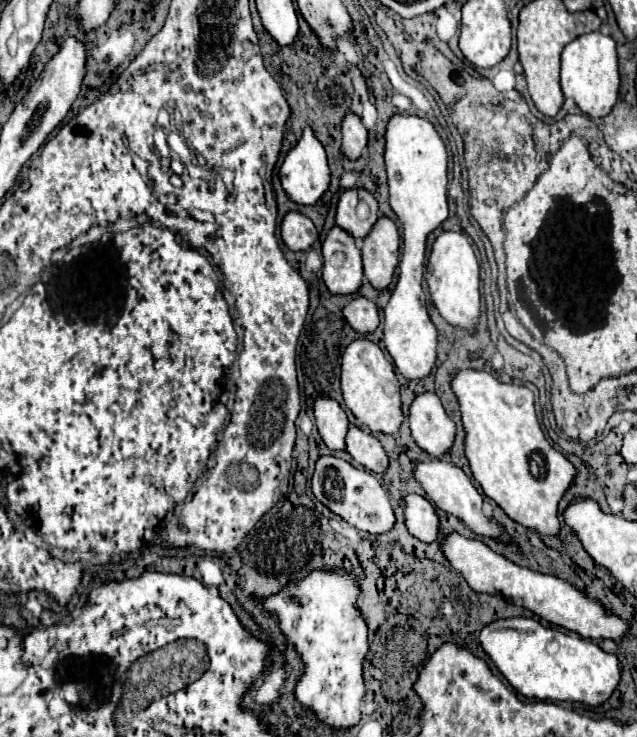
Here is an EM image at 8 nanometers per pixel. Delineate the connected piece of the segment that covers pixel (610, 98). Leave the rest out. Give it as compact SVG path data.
M590 32L572 40L562 52L562 74L560 74L562 92L566 98L572 98L578 108L590 118L604 118L612 112L612 106L618 100L620 90L620 72L618 72L618 54L616 42L610 36L600 32Z

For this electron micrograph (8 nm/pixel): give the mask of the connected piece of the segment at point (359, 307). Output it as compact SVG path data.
M354 298L344 308L344 318L360 334L372 334L380 324L376 304L366 298Z

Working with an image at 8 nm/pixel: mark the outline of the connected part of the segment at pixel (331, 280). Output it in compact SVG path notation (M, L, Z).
M334 226L322 244L322 254L322 278L330 294L340 296L358 292L362 286L362 258L354 238Z

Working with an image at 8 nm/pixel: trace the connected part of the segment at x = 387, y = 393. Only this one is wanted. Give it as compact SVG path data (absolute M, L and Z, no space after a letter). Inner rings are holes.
M354 340L342 354L342 392L344 402L352 414L368 426L374 434L398 434L404 412L400 400L400 382L396 378L392 362L370 340Z

